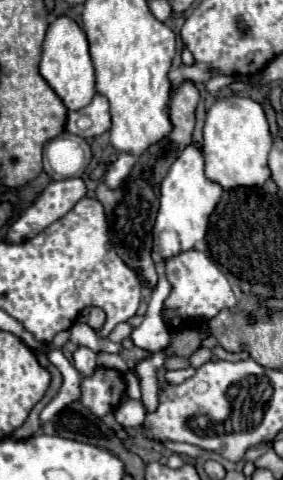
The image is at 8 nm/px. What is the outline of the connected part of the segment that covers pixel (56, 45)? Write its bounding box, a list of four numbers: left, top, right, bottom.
[40,16,94,110]

